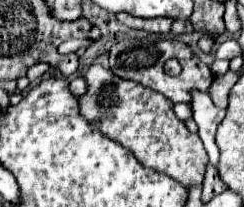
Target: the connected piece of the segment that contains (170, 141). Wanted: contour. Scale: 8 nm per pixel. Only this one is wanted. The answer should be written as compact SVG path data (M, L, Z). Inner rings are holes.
M92 65L86 71L88 91L80 97L82 115L98 125L102 133L130 149L144 167L158 169L180 181L184 187L204 181L208 157L204 145L196 133L190 133L186 125L174 115L172 101L162 93L152 91L136 81L126 81L106 71L102 65Z

